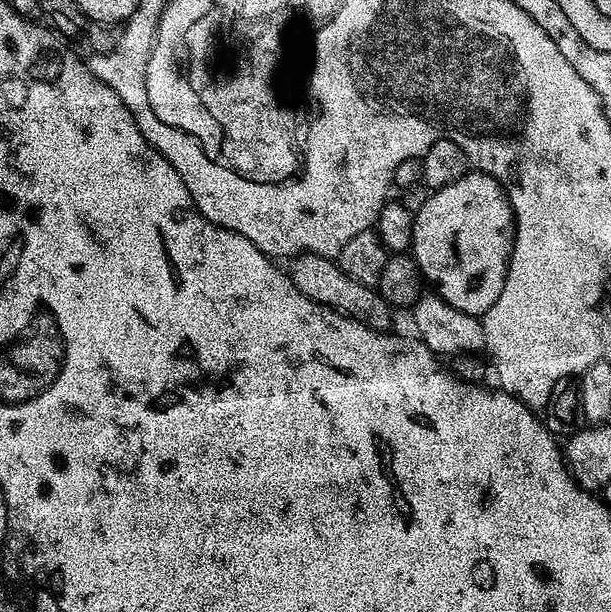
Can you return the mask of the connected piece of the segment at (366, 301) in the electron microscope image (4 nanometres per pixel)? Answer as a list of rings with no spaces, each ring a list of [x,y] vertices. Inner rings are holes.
[[[304,252],[290,261],[289,275],[293,286],[301,290],[310,300],[318,304],[324,304],[334,312],[342,312],[345,316],[351,316],[360,320],[362,324],[368,324],[379,332],[386,332],[392,327],[391,313],[393,308],[379,295],[372,285],[357,282],[345,270],[341,270],[338,263],[332,257],[318,256],[316,252]]]

